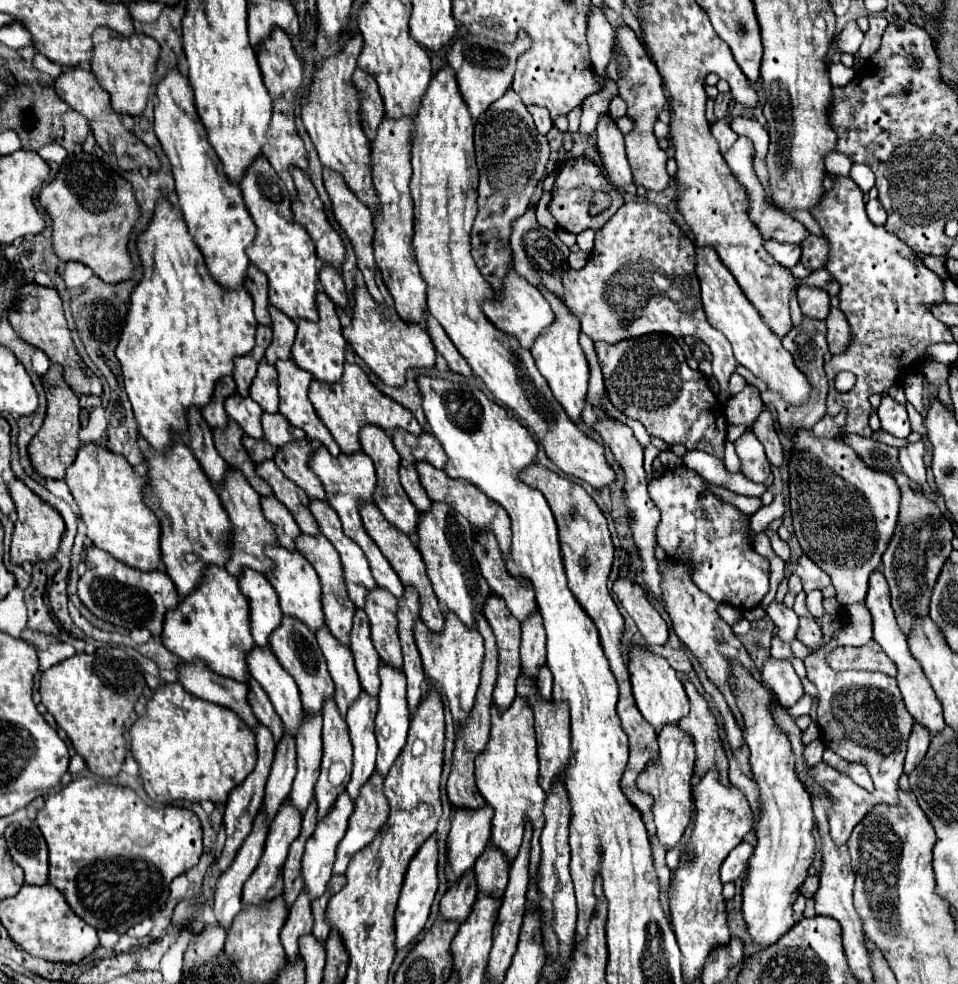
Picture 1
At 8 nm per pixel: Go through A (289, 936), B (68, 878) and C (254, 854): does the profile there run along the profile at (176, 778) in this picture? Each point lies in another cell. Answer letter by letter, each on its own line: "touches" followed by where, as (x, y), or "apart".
A: apart
B: touches (164, 803)
C: apart

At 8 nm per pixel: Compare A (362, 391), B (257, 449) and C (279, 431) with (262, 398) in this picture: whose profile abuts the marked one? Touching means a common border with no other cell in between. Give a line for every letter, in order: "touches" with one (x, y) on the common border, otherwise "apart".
A: apart
B: apart
C: touches (271, 413)

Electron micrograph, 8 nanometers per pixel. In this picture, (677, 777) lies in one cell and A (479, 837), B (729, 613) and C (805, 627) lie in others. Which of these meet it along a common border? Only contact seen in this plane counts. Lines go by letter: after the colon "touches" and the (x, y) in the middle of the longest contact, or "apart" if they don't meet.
A: apart
B: apart
C: apart

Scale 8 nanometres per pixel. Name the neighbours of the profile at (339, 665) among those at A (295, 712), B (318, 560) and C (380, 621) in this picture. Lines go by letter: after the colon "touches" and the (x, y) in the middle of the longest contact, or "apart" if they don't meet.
A: apart
B: touches (336, 638)
C: apart

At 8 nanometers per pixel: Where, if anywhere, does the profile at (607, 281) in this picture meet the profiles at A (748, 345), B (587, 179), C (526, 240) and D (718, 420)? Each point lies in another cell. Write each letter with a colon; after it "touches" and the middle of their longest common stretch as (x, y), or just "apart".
A: touches (705, 313)
B: touches (612, 214)
C: touches (562, 283)
D: touches (636, 337)

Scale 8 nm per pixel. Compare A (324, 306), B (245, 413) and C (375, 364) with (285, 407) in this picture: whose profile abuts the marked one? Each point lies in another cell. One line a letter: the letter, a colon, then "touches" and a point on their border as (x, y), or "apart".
A: touches (302, 368)
B: apart
C: apart

